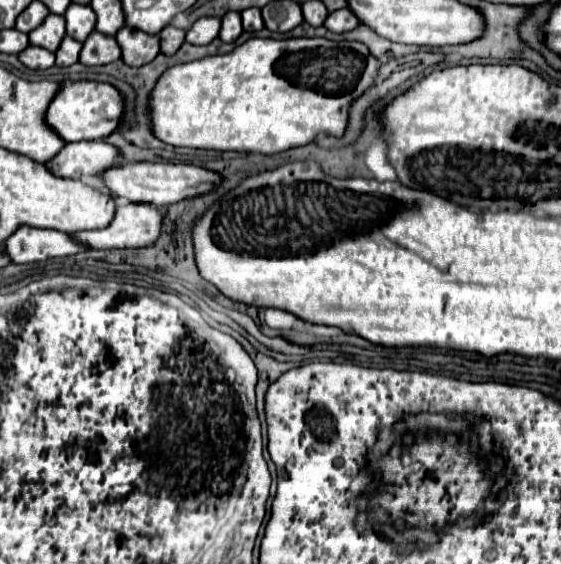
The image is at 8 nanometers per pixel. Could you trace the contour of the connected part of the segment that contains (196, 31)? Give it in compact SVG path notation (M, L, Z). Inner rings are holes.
M200 18L192 24L190 32L186 34L186 42L194 44L194 46L204 46L210 44L220 32L220 20L214 18Z

